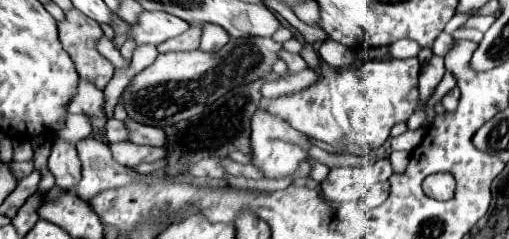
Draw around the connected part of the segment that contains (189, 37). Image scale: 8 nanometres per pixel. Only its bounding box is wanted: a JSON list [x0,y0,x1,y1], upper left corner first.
[158,25,202,53]

